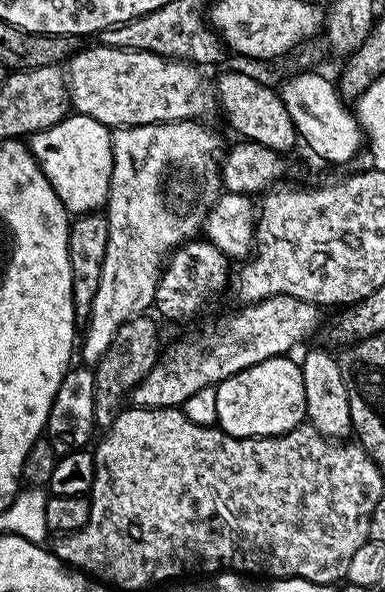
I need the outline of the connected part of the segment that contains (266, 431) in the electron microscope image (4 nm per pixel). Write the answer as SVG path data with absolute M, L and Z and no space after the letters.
M288 355L267 358L217 385L216 425L231 437L277 437L305 424L306 391L302 387L302 371L291 359Z

